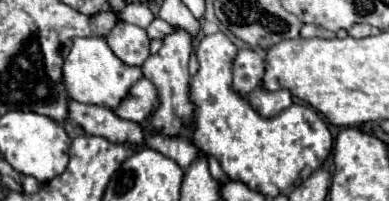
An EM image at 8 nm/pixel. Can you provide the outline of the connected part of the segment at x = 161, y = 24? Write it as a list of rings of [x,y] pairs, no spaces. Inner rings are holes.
[[[154,18],[152,24],[146,28],[146,32],[148,32],[150,40],[162,40],[166,34],[172,32],[172,26],[168,22],[164,22],[162,18]]]

